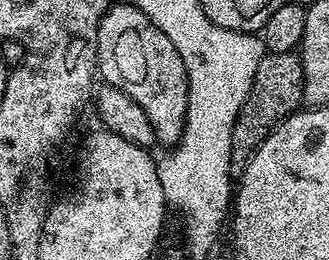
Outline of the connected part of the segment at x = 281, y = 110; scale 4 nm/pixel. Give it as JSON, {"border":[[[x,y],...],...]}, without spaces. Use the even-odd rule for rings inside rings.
{"border":[[[295,51],[289,53],[264,53],[257,65],[257,73],[253,73],[253,85],[249,89],[249,97],[245,97],[245,105],[241,105],[241,113],[237,113],[237,121],[233,125],[233,145],[231,146],[231,165],[241,173],[247,168],[256,149],[267,140],[269,133],[288,115],[300,110],[303,103],[303,60]]]}

